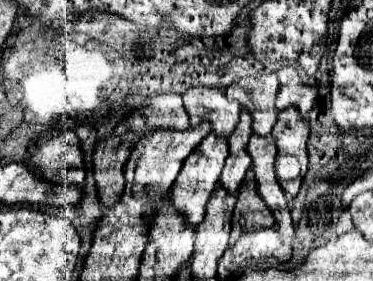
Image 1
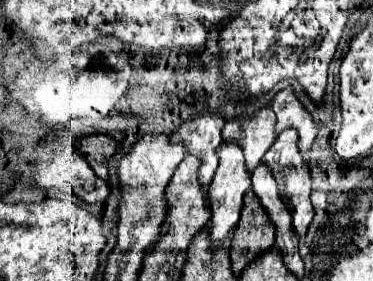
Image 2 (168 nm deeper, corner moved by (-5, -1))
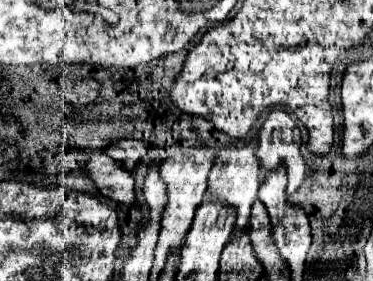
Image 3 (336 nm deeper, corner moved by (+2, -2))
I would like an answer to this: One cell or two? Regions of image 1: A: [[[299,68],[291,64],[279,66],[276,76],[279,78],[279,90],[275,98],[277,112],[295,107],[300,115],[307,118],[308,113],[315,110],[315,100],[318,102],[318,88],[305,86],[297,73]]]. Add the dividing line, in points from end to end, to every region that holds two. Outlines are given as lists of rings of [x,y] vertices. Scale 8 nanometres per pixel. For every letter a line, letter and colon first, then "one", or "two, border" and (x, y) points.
A: one

